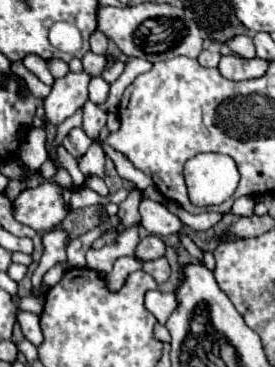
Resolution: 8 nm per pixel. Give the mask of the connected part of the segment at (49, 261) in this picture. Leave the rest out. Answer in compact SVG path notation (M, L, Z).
M52 230L44 236L44 254L42 254L42 260L38 264L38 268L34 270L32 274L32 284L34 288L44 296L46 294L46 286L42 284L42 276L58 262L62 262L66 258L66 246L64 246L64 238L66 238L66 232L62 230Z

